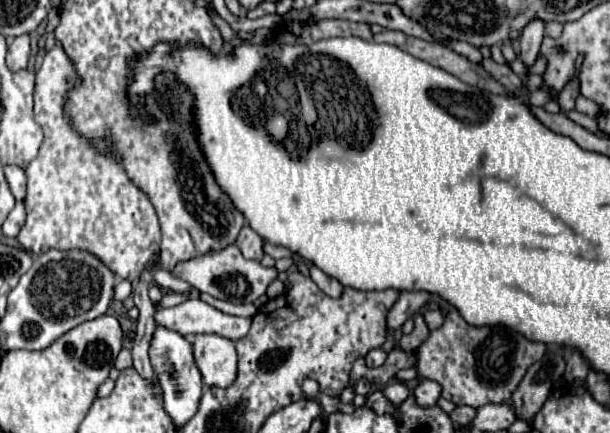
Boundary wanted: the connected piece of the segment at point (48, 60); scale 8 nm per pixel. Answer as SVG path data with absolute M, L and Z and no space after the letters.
M53 47L47 51L41 69L35 73L35 121L41 125L45 139L39 149L39 155L27 165L27 197L25 197L25 209L27 209L27 221L21 227L17 239L25 251L31 251L33 255L41 255L47 249L85 249L99 257L119 279L139 281L143 269L147 269L155 255L159 253L161 245L161 229L155 215L153 205L149 203L147 195L139 191L129 177L125 175L119 157L107 157L97 153L83 137L79 137L69 121L63 115L65 105L65 93L69 89L69 83L73 83L75 67L65 55L61 47Z

